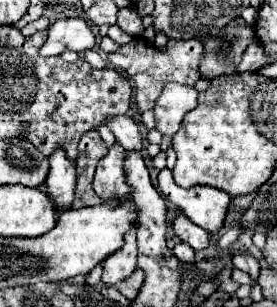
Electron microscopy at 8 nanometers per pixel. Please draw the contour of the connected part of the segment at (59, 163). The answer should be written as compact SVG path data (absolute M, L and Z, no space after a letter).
M57 147L49 157L49 175L45 191L55 199L59 209L69 209L75 193L75 163L67 157L65 149Z

